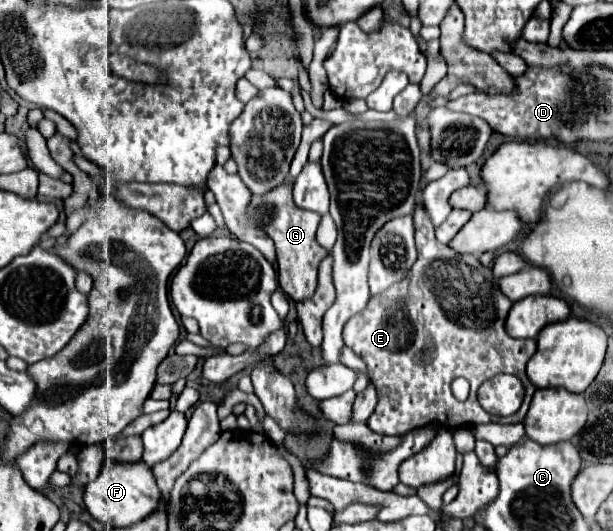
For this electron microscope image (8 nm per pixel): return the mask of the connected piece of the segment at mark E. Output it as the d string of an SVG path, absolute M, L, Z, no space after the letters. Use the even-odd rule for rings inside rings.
M420 204L414 212L414 226L416 226L418 260L414 262L406 280L394 284L392 288L388 288L378 296L372 296L366 310L350 318L342 332L344 344L352 348L366 362L374 386L378 384L378 404L368 420L368 426L378 434L400 436L430 424L438 428L458 430L458 428L472 428L476 424L494 422L494 416L484 412L482 406L478 404L476 390L484 380L488 380L488 376L496 376L500 372L518 374L520 380L526 382L526 398L516 414L512 414L510 418L496 418L496 420L504 424L522 422L528 412L532 394L536 390L536 386L526 376L526 362L536 352L536 340L516 340L506 334L504 322L512 308L512 302L498 288L498 278L492 274L490 268L482 266L474 254L460 254L454 252L450 246L440 244ZM460 376L470 382L470 396L466 402L458 402L450 390L450 382Z

